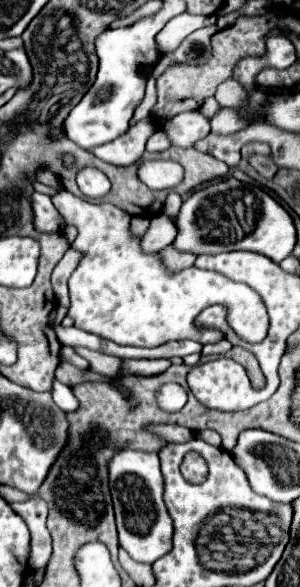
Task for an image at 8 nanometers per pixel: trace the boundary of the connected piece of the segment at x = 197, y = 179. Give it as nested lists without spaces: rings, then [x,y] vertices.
[[[171,146],[169,150],[161,152],[159,158],[175,160],[175,162],[179,162],[183,166],[183,181],[175,188],[175,192],[178,192],[180,195],[193,191],[193,188],[203,184],[203,182],[207,182],[207,180],[225,176],[229,172],[229,168],[223,162],[215,160],[209,154],[191,150],[191,148],[179,148],[179,154],[177,154],[177,148]]]

